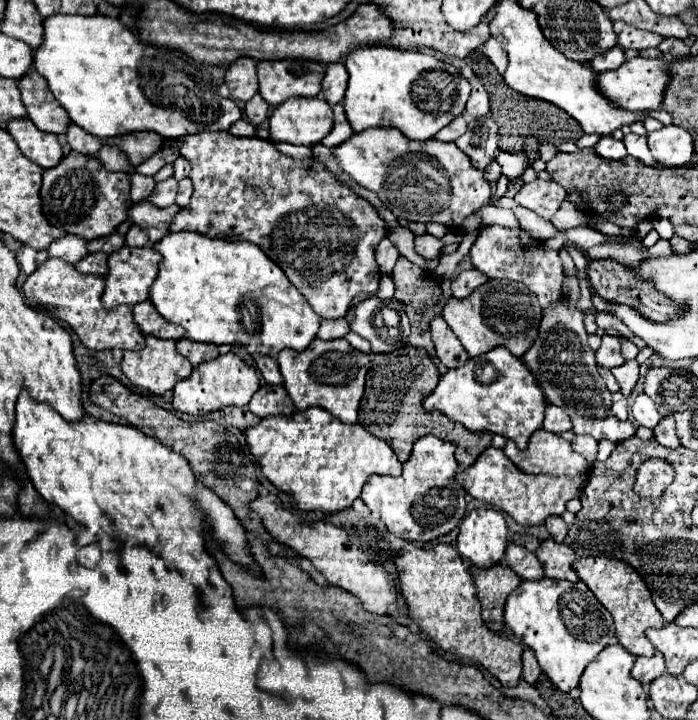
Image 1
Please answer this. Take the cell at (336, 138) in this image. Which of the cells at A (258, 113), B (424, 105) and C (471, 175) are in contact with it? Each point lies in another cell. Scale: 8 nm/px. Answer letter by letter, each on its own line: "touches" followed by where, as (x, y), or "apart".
A: apart
B: touches (346, 118)
C: touches (343, 142)

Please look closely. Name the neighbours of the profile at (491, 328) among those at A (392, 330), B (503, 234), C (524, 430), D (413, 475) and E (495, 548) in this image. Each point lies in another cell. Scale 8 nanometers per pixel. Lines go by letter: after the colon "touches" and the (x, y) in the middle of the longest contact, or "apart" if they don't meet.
A: apart
B: touches (524, 284)
C: touches (495, 348)
D: apart
E: apart

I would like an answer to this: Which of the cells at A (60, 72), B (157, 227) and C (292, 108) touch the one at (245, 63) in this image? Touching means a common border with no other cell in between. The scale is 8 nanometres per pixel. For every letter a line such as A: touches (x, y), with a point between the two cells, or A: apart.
A: touches (234, 99)
B: apart
C: apart

